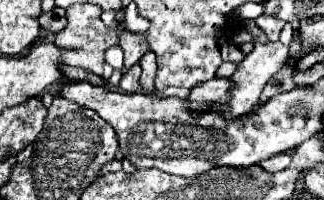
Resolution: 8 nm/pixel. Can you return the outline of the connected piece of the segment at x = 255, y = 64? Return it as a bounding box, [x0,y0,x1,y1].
[228,30,289,116]

